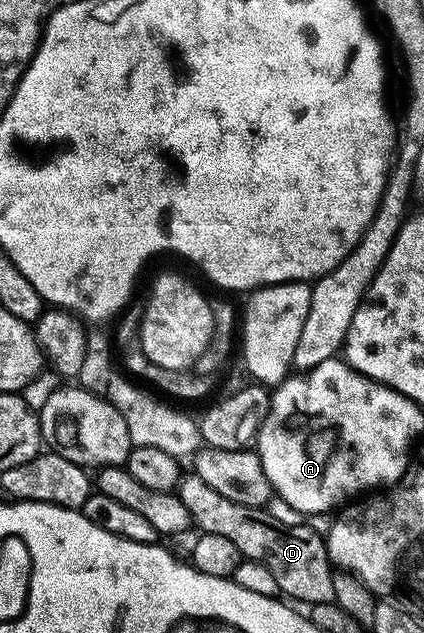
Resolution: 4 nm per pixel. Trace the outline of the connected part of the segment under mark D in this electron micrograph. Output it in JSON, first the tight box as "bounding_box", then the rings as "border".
{"bounding_box":[176,471,336,605],"border":[[[192,471],[179,480],[176,492],[202,533],[221,535],[236,546],[236,551],[240,551],[245,560],[264,563],[264,567],[272,571],[276,583],[280,583],[280,594],[291,602],[315,605],[334,601],[333,577],[336,569],[330,564],[326,539],[321,532],[318,534],[306,525],[289,525],[266,513],[270,511],[265,508],[253,509],[244,503],[232,503],[232,499],[224,499],[224,495],[212,491],[212,487],[208,487],[208,483]]]}

